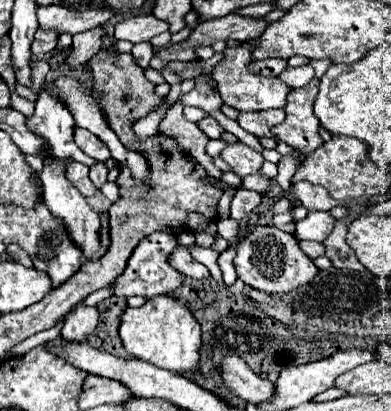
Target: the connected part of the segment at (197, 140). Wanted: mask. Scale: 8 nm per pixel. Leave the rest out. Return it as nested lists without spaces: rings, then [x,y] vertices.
[[[175,104],[175,106],[167,112],[167,116],[163,118],[163,122],[159,124],[159,132],[163,132],[163,134],[167,134],[169,138],[177,140],[177,142],[185,148],[185,152],[189,152],[195,160],[201,162],[201,166],[209,172],[209,176],[221,180],[221,174],[223,174],[223,172],[213,164],[213,158],[207,156],[207,152],[205,152],[205,146],[207,146],[209,138],[207,138],[195,124],[187,122],[187,120],[183,118],[181,110],[183,110],[183,106],[181,106],[181,104]]]

